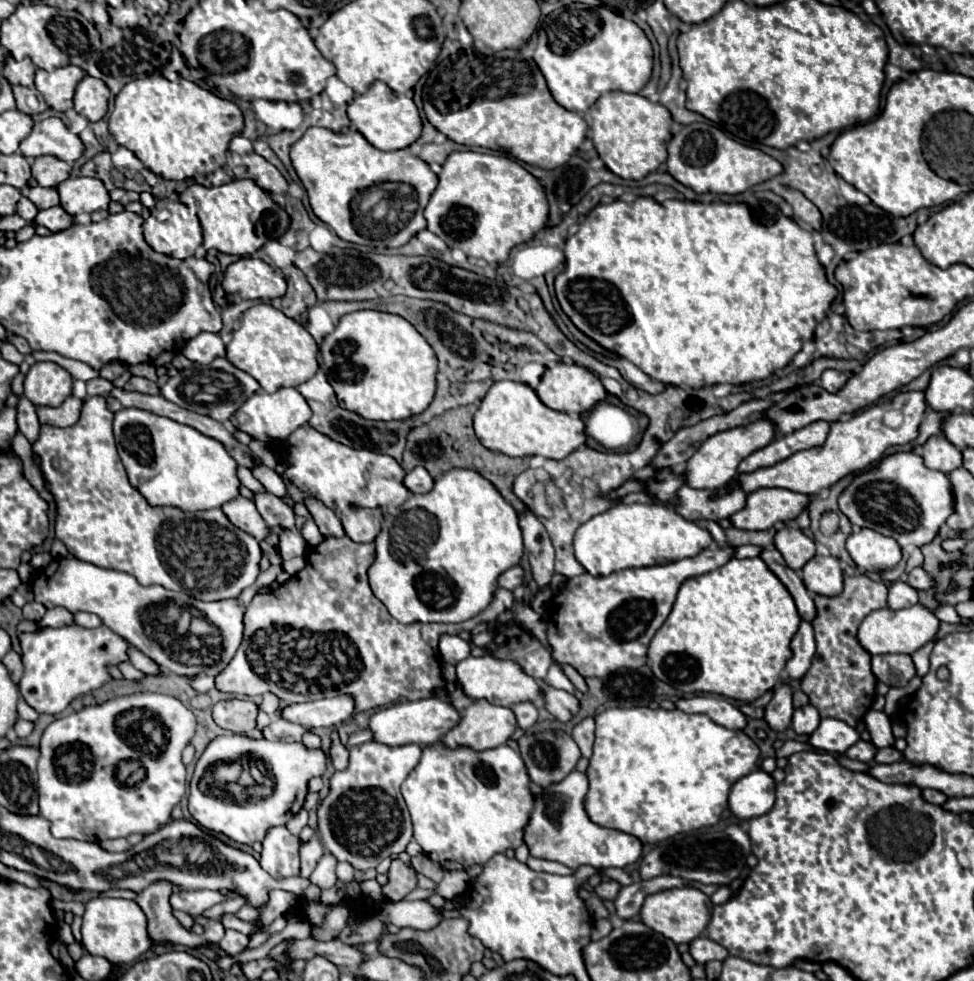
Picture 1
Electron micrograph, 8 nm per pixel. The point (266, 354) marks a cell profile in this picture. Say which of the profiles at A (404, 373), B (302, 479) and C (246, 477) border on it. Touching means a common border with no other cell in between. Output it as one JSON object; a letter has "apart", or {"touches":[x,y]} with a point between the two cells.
{"A":{"touches":[318,353]},"B":"apart","C":"apart"}

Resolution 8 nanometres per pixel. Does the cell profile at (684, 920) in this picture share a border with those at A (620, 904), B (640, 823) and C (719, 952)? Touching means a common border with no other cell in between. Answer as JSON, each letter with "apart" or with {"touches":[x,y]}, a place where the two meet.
{"A":{"touches":[655,892]},"B":"apart","C":{"touches":[696,937]}}

